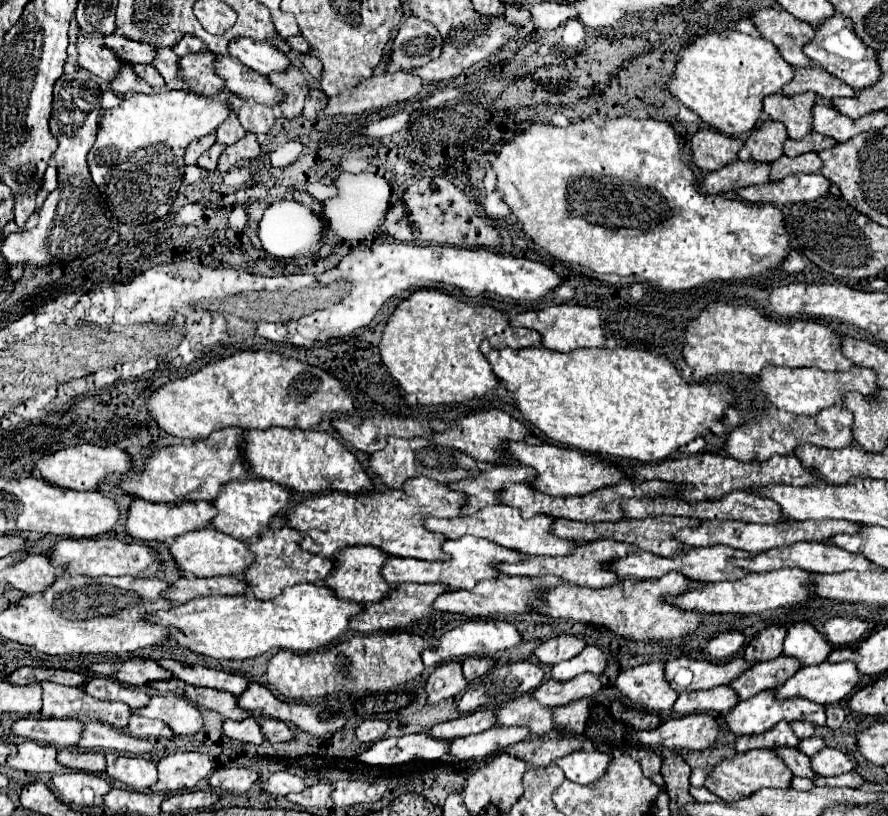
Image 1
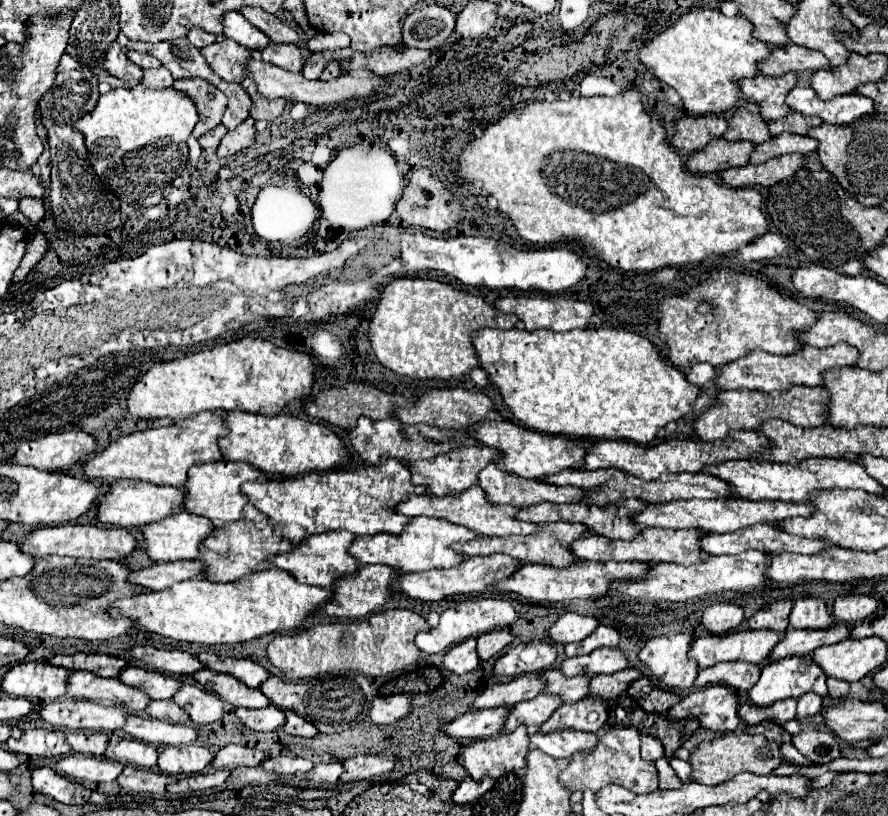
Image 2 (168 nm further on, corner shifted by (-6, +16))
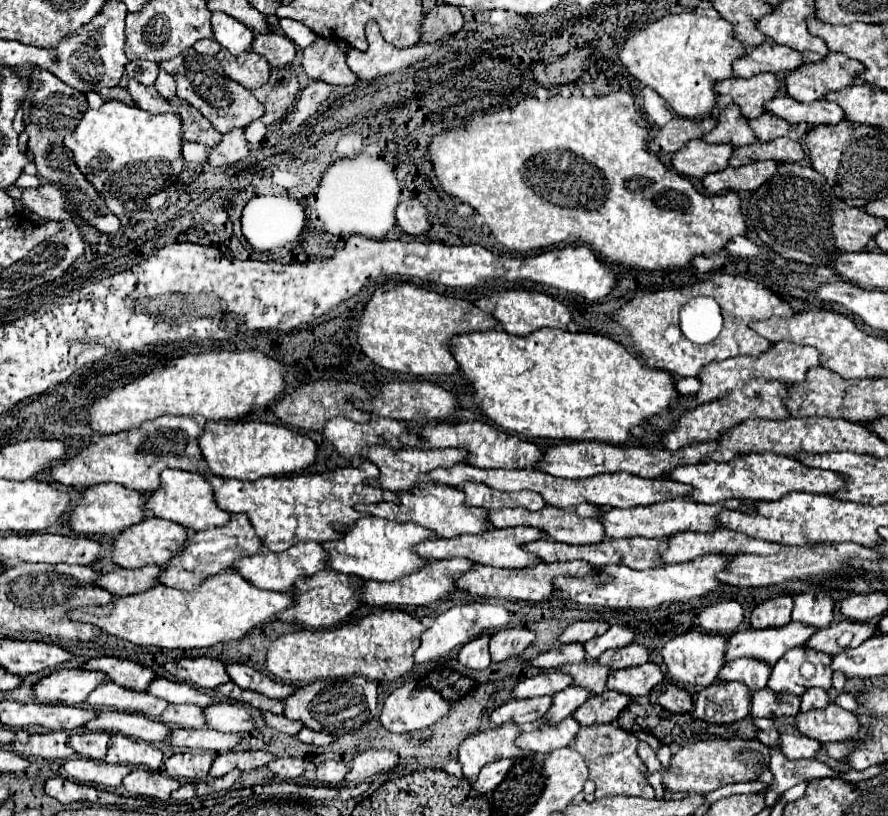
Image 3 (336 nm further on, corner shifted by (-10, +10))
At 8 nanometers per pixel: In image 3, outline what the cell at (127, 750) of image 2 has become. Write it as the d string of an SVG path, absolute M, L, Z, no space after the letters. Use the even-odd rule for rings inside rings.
M115 734L109 742L105 760L109 764L127 764L131 768L157 770L161 766L163 754L159 748L155 748L149 742L139 742L139 740L131 740L123 734Z

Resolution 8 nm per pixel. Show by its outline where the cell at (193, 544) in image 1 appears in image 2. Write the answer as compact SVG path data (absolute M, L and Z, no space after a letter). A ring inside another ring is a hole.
M185 510L143 526L145 552L153 562L195 560L203 538L213 532L211 520Z

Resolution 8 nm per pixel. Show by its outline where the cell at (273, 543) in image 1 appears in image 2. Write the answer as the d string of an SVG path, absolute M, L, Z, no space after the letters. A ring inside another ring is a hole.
M247 504L247 508L243 508L243 520L223 524L215 528L215 532L207 536L207 540L203 540L197 560L203 560L203 564L207 564L205 580L227 582L259 570L259 564L265 564L271 556L289 550L293 550L293 544L281 536L275 536L273 522L267 520L267 516L263 516L253 504Z

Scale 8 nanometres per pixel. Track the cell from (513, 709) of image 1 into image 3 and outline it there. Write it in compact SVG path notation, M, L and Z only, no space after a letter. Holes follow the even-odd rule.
M583 662L581 664L565 664L561 668L561 672L573 676L573 686L587 688L591 692L591 696L605 692L605 682L607 682L607 676L611 674L611 670L607 670L605 666L583 664Z

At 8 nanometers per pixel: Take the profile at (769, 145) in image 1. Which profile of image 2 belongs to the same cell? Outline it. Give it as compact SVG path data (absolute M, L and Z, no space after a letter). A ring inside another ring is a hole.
M755 102L737 106L727 124L727 134L723 134L723 138L727 140L747 140L753 144L761 144L771 138L767 122L759 116L759 106Z

